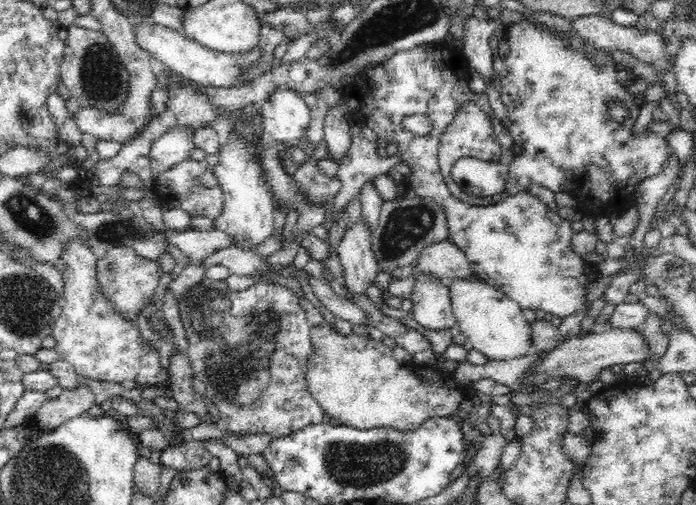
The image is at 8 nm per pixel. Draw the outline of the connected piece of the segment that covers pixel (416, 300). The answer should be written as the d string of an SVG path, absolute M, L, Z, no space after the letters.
M416 260L406 269L406 276L408 275L410 278L413 278L414 285L416 285L411 295L411 300L414 304L411 310L412 317L419 325L422 325L422 327L428 331L441 331L446 329L456 331L457 321L453 315L452 306L450 305L449 286L444 286L434 275L418 274L415 268L417 268Z

